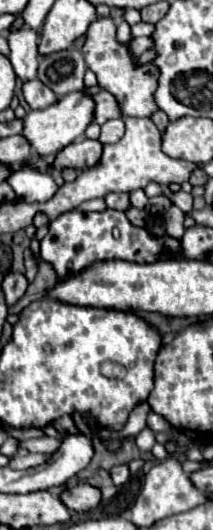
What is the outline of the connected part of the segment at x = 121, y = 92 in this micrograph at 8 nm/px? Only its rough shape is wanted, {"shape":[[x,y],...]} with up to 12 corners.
{"shape":[[111,18],[87,30],[83,56],[123,116],[157,112],[153,64],[137,66]]}

